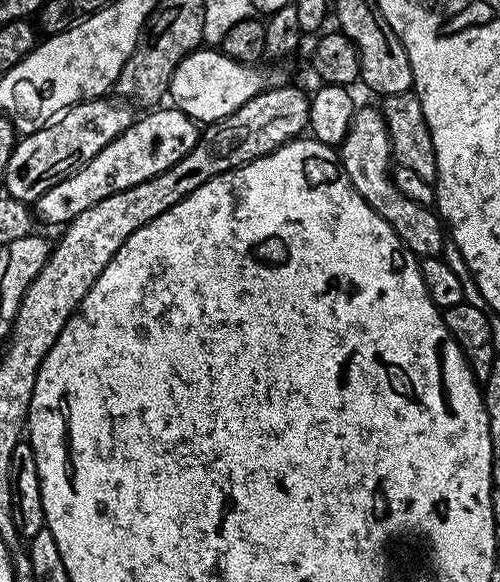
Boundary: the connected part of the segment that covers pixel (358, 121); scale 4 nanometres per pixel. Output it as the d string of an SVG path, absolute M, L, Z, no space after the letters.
M358 106L353 112L353 120L349 126L347 137L339 145L339 162L345 170L351 185L375 209L375 213L383 216L395 229L395 233L405 244L406 251L413 252L418 257L426 255L440 256L447 242L447 231L436 210L411 201L391 178L391 160L393 150L389 140L389 130L376 106Z

